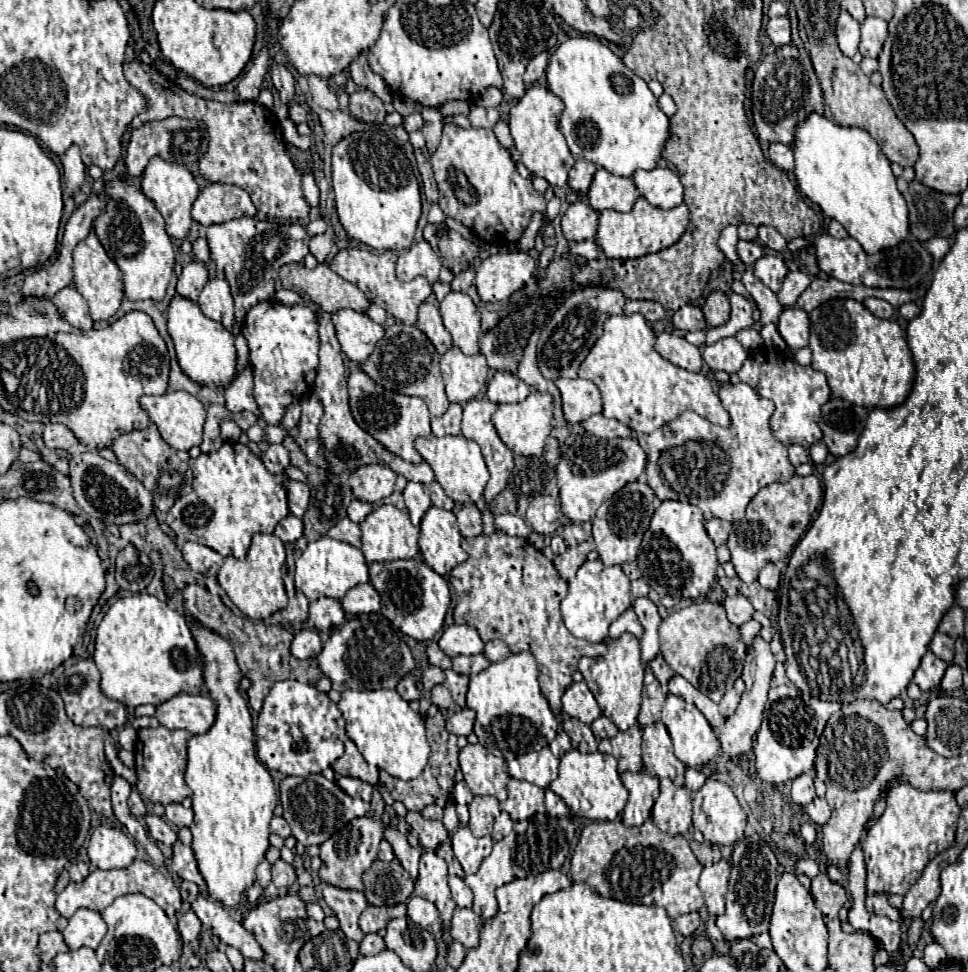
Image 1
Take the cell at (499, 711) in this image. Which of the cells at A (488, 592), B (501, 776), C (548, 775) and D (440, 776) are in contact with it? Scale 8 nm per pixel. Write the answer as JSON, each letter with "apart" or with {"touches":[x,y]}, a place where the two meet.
{"A":{"touches":[537,679]},"B":{"touches":[483,746]},"C":{"touches":[533,750]},"D":"apart"}

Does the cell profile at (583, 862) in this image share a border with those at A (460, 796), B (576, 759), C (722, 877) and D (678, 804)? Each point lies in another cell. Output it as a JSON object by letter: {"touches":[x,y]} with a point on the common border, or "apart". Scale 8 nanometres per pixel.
{"A":"apart","B":{"touches":[602,820]},"C":{"touches":[700,888]},"D":{"touches":[665,831]}}

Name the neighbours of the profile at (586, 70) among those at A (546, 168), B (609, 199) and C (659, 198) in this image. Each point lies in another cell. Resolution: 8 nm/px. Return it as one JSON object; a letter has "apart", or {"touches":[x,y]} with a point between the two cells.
{"A":{"touches":[558,119]},"B":{"touches":[614,174]},"C":{"touches":[645,169]}}

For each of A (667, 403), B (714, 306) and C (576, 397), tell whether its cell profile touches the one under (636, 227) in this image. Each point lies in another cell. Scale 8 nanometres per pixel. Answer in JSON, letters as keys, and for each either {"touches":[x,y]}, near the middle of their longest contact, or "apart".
{"A":"apart","B":"apart","C":"apart"}

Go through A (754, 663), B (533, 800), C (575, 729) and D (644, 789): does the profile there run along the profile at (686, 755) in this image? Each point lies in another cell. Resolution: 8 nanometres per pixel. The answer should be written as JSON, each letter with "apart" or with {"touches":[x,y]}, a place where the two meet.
{"A":{"touches":[718,742]},"B":"apart","C":"apart","D":"apart"}

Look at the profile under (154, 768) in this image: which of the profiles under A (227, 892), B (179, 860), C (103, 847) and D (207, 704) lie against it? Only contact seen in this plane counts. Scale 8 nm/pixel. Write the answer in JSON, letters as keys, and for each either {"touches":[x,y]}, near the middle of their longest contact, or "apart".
{"A":{"touches":[186,767]},"B":"apart","C":"apart","D":{"touches":[176,728]}}

